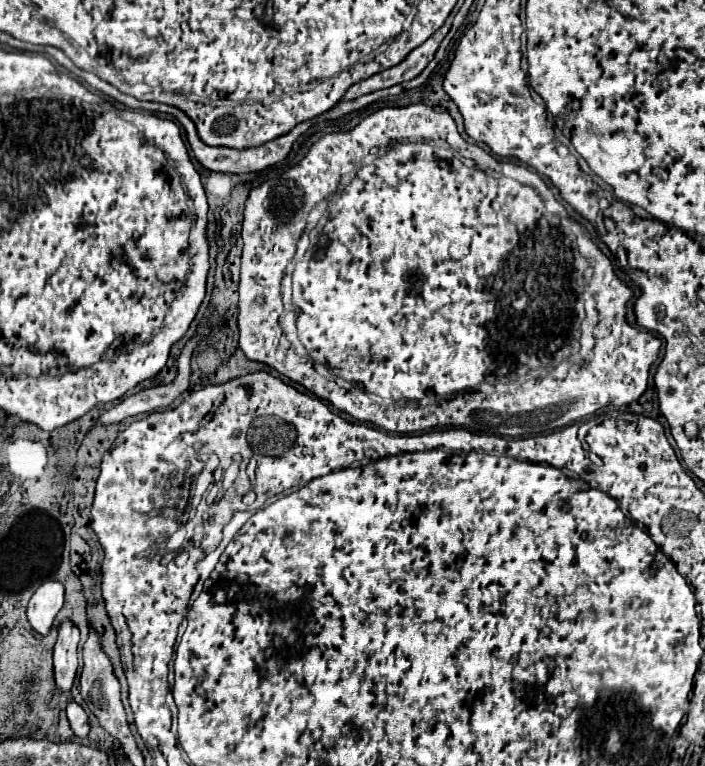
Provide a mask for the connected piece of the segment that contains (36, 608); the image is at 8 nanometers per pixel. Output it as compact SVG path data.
M57 581L43 583L33 593L27 607L27 619L33 631L37 631L39 635L47 635L61 605L63 605L63 585Z

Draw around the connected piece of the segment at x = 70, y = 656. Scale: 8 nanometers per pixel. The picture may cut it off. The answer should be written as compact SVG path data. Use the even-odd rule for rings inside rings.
M65 621L59 627L59 637L53 651L53 665L55 665L55 685L61 693L67 693L73 685L77 673L77 643L79 643L79 629Z

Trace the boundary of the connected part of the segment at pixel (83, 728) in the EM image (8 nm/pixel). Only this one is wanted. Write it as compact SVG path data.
M71 701L69 705L67 705L67 721L69 721L69 727L71 727L71 731L77 735L77 737L87 737L87 733L89 733L89 723L87 723L87 715L85 715L85 711L75 703L75 701Z

